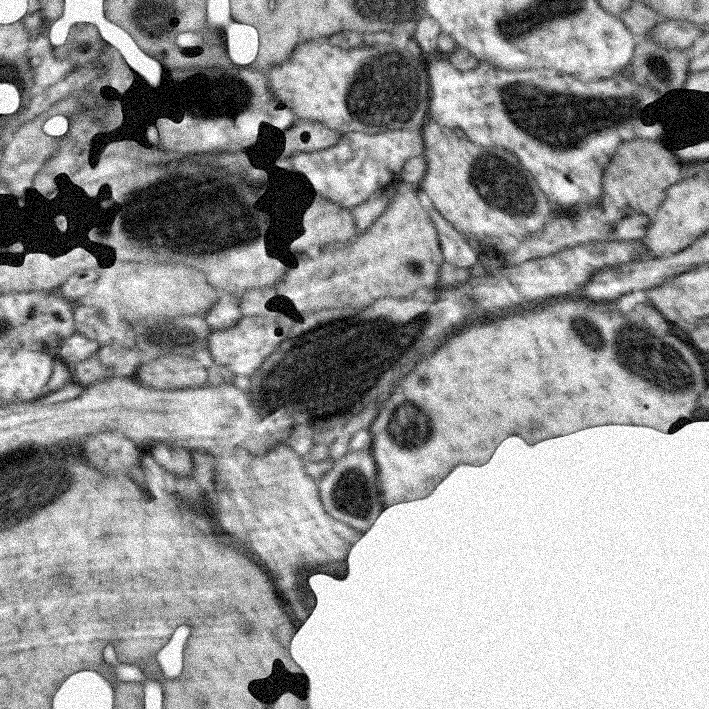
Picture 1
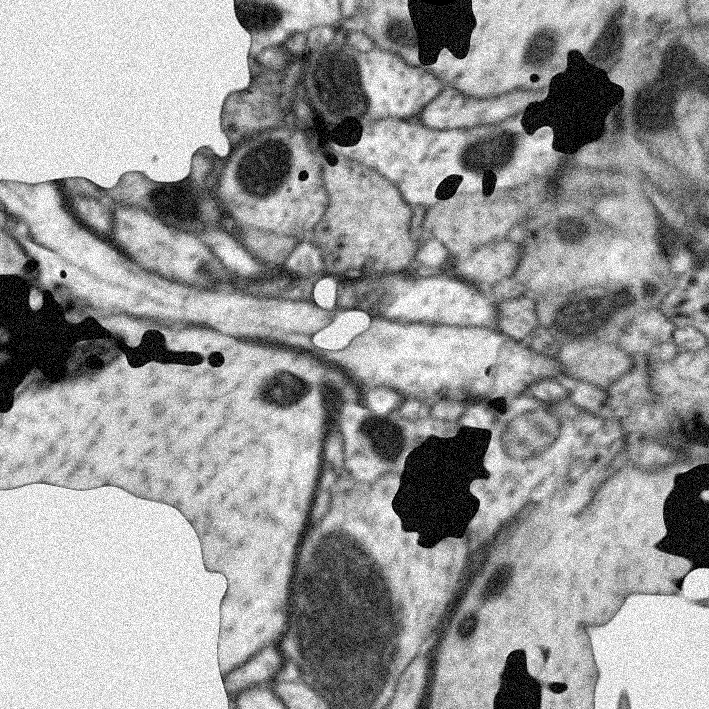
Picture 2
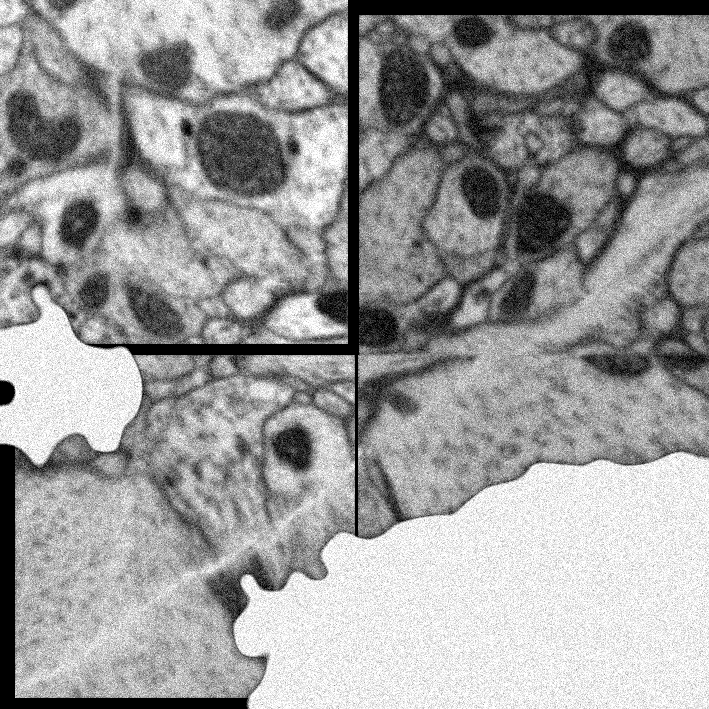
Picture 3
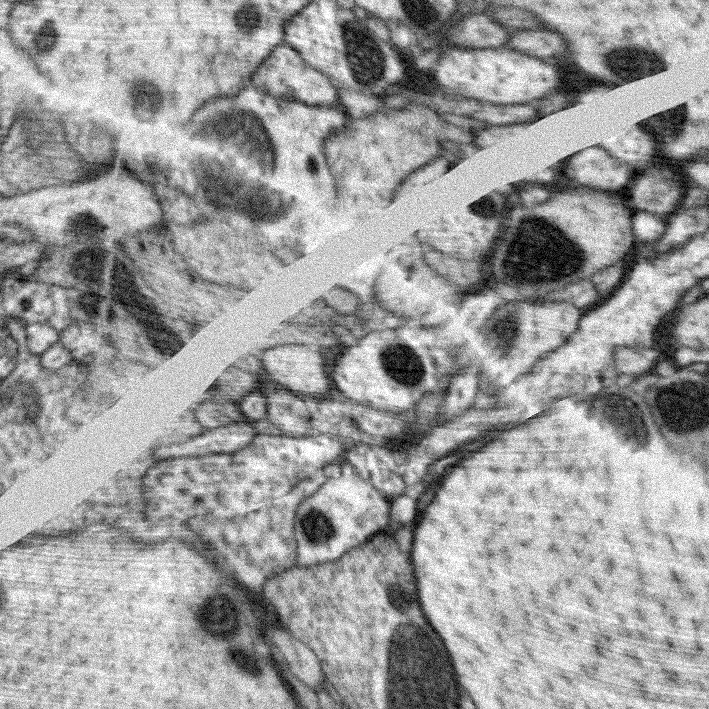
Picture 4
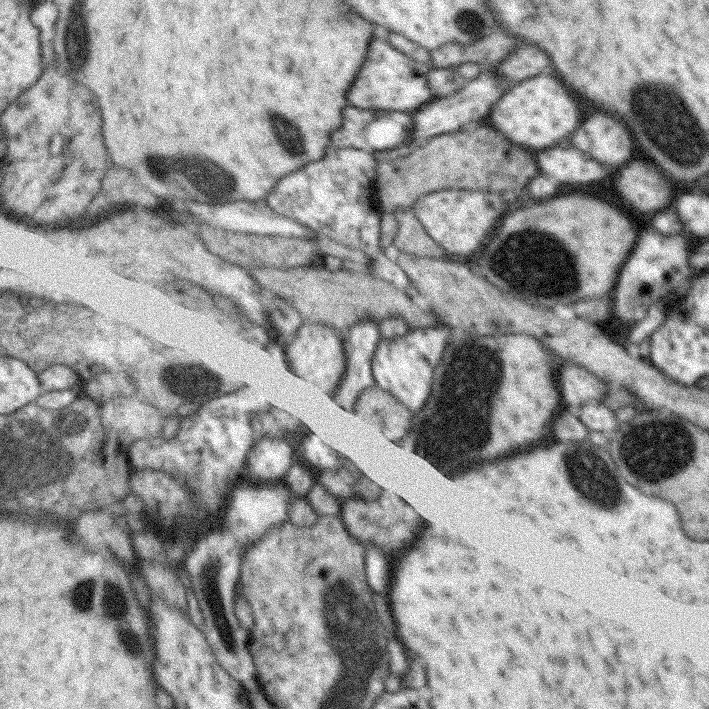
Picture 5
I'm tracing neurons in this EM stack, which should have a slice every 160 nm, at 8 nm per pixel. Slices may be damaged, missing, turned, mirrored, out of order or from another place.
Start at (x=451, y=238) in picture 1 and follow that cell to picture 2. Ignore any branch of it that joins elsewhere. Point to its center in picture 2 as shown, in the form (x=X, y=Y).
(x=303, y=261)

